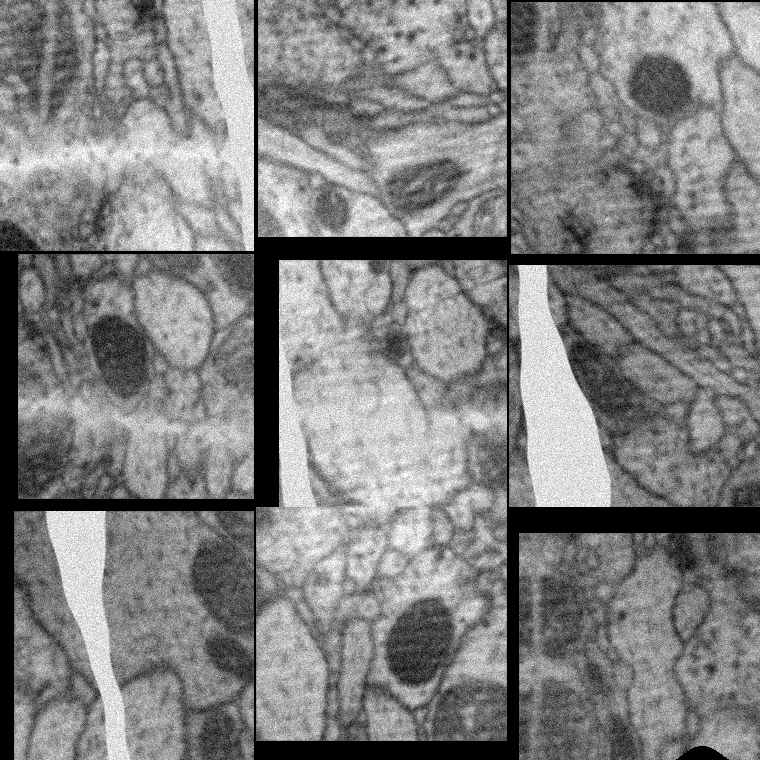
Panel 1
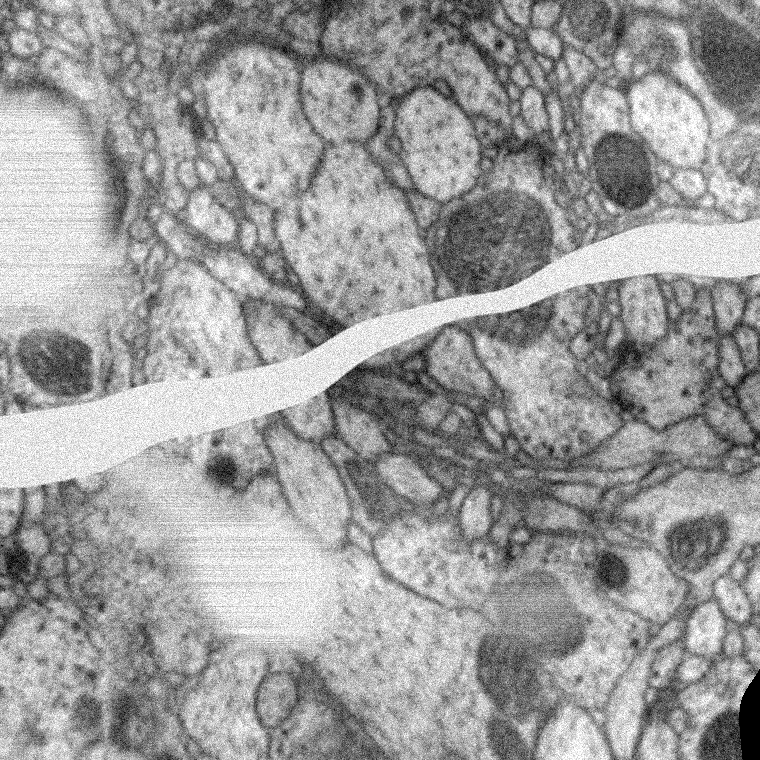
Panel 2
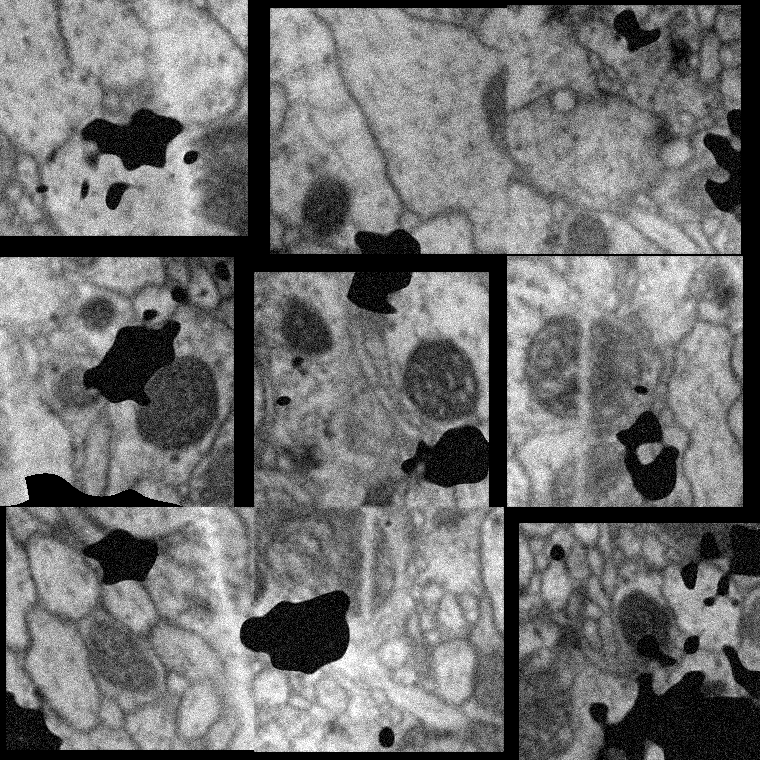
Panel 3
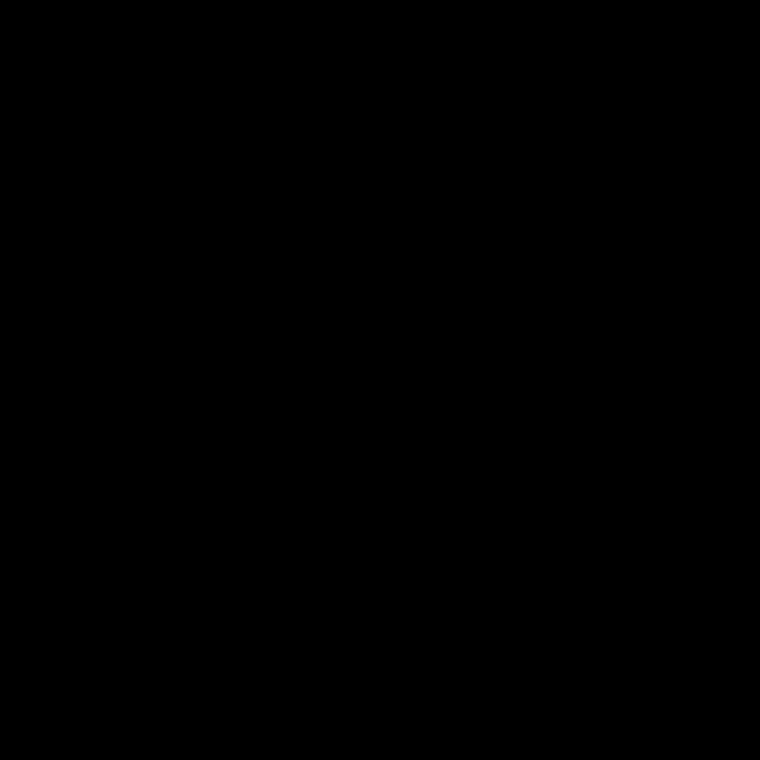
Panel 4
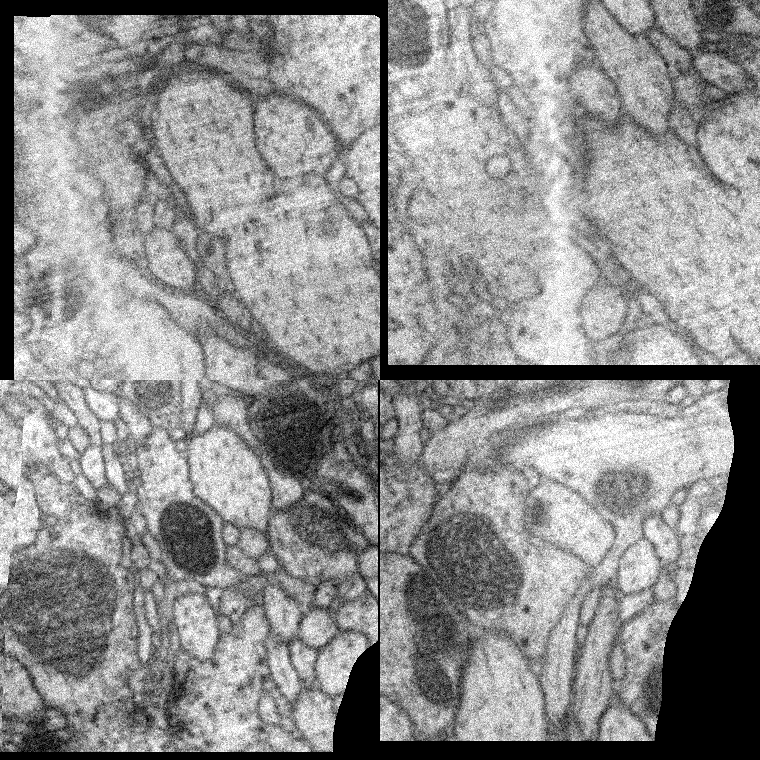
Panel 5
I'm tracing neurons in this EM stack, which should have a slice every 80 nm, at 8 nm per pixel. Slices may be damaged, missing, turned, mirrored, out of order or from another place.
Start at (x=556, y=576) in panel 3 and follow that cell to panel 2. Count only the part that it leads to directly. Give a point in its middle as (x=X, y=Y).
(x=534, y=107)

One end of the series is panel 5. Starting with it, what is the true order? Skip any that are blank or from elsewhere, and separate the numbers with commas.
5, 2, 1, 3

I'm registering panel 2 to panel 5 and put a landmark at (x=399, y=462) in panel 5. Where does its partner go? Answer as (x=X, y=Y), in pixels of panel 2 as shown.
(x=477, y=523)

